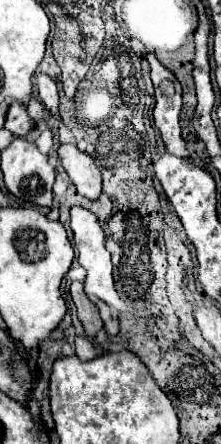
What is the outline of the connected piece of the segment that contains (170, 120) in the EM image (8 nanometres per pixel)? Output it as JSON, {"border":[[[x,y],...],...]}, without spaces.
{"border":[[[153,53],[147,55],[147,61],[151,65],[151,79],[153,79],[155,97],[157,97],[153,119],[165,141],[165,149],[173,155],[179,155],[181,159],[191,159],[191,153],[187,151],[187,145],[185,145],[185,139],[181,137],[181,127],[179,127],[181,85],[175,79],[175,75],[157,61]]]}

